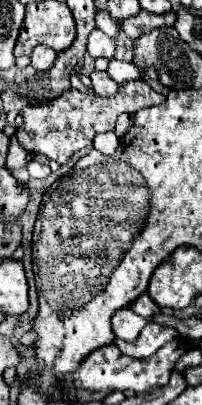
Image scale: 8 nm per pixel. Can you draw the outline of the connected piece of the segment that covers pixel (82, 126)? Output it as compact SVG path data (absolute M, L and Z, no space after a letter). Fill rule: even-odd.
M144 80L126 82L124 86L120 86L116 96L110 96L110 98L100 98L100 96L92 98L88 94L72 90L52 102L38 104L38 106L24 106L20 110L20 114L24 116L24 124L16 130L16 138L30 154L44 154L50 160L66 164L72 158L72 154L92 146L92 140L96 134L114 130L116 118L122 112L150 108L150 106L162 104L164 100L166 96L154 92Z

